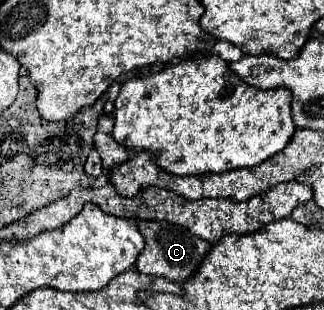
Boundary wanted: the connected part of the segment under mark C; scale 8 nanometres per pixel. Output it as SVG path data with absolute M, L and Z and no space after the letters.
M137 221L141 235L145 237L145 249L139 255L135 269L143 275L155 275L155 277L165 277L175 283L185 283L187 279L197 273L201 261L211 249L211 243L195 237L191 231L185 227L167 223L167 221Z

